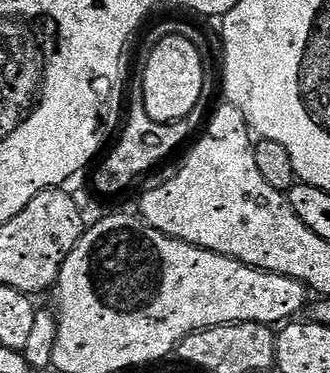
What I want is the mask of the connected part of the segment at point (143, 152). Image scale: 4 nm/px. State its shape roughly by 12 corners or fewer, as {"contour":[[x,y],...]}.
{"contour":[[142,102],[102,157],[94,191],[123,192],[191,132],[153,122]]}

